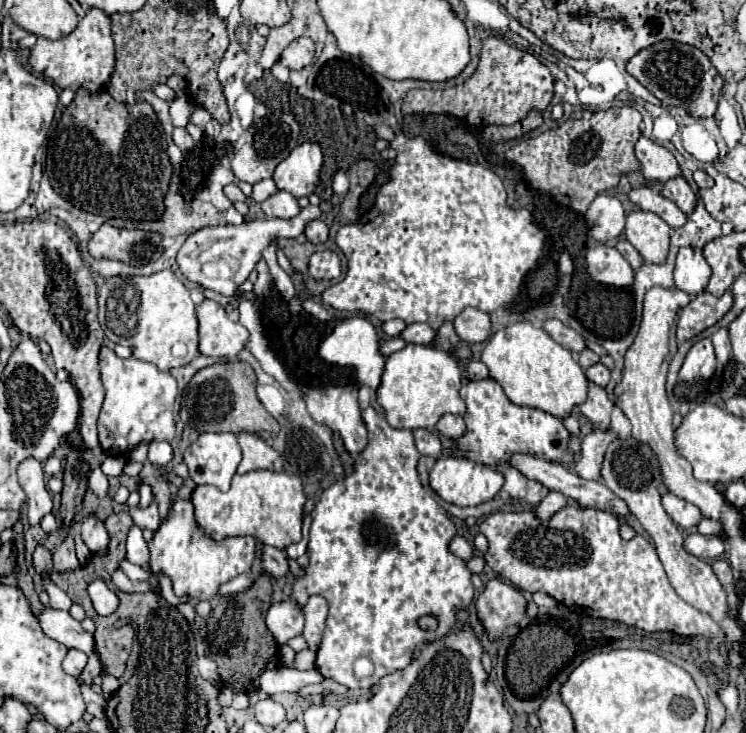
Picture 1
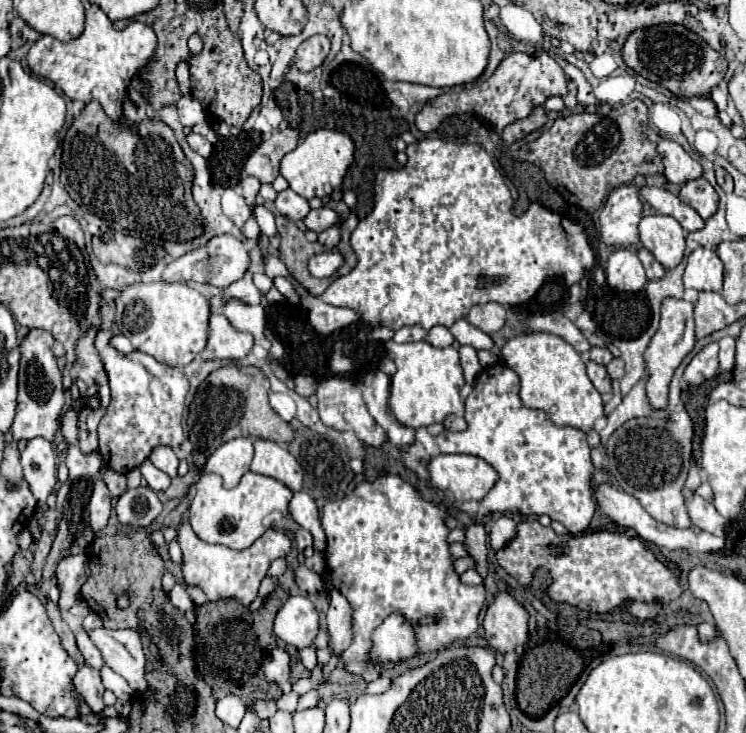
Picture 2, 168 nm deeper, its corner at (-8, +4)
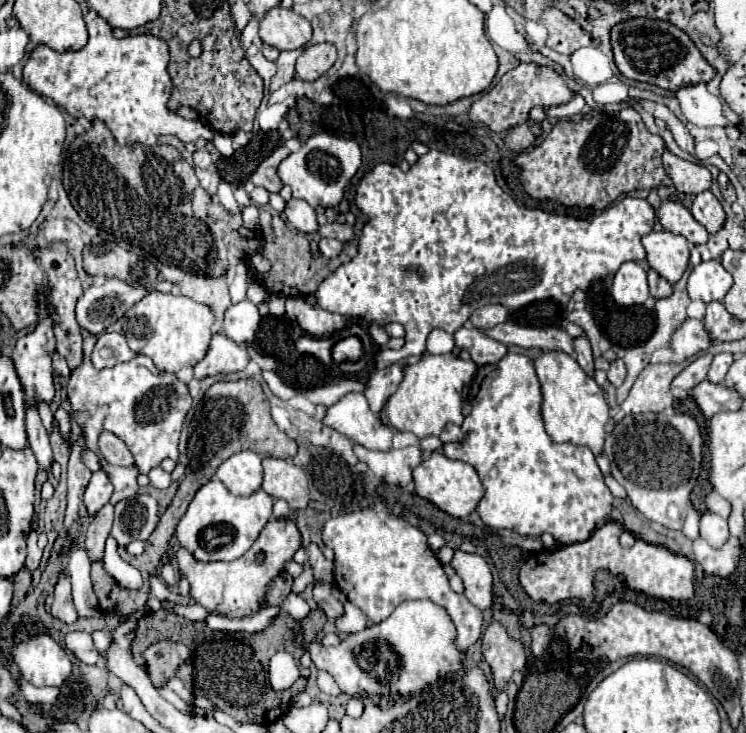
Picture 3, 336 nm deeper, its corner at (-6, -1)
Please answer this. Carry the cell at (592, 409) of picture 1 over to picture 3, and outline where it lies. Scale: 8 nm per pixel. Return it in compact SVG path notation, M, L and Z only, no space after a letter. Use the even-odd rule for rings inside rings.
M586 336L574 338L574 354L576 354L576 362L582 366L582 370L588 376L594 376L594 358L592 358L590 340Z

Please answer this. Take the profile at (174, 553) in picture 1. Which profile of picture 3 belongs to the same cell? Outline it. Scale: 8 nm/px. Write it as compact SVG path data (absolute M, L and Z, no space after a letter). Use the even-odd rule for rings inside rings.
M270 518L262 528L260 536L252 544L252 548L238 560L232 562L210 562L202 564L190 556L184 548L178 550L176 562L180 574L190 582L190 596L196 604L206 608L208 612L222 614L226 618L248 618L260 612L260 600L266 596L270 582L284 572L284 564L292 560L294 552L302 546L302 534L296 524L288 518L276 520Z

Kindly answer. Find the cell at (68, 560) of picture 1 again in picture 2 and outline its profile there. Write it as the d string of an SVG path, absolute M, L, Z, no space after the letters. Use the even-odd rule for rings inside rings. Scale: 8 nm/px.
M70 555L64 557L56 567L56 577L60 581L60 601L58 607L62 611L70 609L76 601L80 601L80 587L88 579L88 557L86 555Z

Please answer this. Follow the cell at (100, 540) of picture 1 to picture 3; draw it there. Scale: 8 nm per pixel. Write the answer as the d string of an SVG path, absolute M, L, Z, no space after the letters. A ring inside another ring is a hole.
M98 470L92 474L90 478L90 484L86 488L86 494L84 494L84 504L88 508L88 514L94 516L112 496L112 484L106 476L104 470Z

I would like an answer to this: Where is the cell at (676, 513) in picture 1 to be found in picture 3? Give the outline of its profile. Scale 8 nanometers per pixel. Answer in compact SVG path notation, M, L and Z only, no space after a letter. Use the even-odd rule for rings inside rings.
M704 512L700 518L700 536L714 548L720 548L728 538L728 522L714 512Z

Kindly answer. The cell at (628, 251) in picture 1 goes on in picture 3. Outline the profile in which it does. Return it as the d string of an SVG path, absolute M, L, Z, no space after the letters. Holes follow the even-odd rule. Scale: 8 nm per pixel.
M648 270L648 282L650 282L650 296L654 300L668 298L672 294L672 284L664 280L660 274L656 274L654 270Z

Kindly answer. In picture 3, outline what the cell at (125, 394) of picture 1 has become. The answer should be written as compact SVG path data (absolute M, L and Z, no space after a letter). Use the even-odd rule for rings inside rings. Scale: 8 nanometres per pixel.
M96 336L84 338L84 358L82 364L72 372L68 382L68 400L72 404L72 418L78 422L84 434L84 444L98 454L98 436L108 430L116 434L134 454L136 468L112 466L100 456L100 464L114 484L112 504L132 498L138 492L136 476L138 470L148 474L154 466L160 466L164 458L178 460L178 438L182 422L192 408L192 398L186 384L182 384L174 374L160 372L148 356L134 356L130 362L118 364L114 368L96 370L90 362L90 352L96 344Z

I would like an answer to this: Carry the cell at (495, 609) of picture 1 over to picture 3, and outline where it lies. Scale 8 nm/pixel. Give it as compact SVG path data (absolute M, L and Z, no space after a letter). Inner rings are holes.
M492 622L482 636L482 654L492 668L494 690L502 692L514 672L526 668L526 652L522 642L508 636L500 622Z

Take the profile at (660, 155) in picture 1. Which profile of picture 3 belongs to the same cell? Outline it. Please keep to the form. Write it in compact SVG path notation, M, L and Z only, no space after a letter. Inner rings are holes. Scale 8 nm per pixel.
M664 152L662 156L666 174L672 178L674 186L682 194L700 194L710 188L712 176L704 164L694 164L674 156L672 152Z

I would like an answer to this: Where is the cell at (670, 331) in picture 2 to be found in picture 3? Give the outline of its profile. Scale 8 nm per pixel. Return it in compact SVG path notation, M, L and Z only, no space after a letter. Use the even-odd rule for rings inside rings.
M688 318L678 328L678 332L674 332L674 336L672 336L672 342L670 342L670 346L674 350L672 362L682 362L682 360L694 356L696 352L708 350L712 344L714 344L712 336L704 328L704 324L700 320Z

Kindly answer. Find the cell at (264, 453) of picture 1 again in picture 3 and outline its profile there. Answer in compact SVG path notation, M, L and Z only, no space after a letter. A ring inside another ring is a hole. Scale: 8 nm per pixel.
M264 458L264 484L262 488L274 496L284 498L292 510L304 510L310 502L308 478L302 468L282 458Z

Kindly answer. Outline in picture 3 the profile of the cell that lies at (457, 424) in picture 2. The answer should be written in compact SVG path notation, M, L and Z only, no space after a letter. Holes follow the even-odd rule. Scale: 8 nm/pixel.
M446 424L442 434L440 434L440 440L446 444L446 442L460 442L464 438L464 432L460 430L460 426L456 424Z

